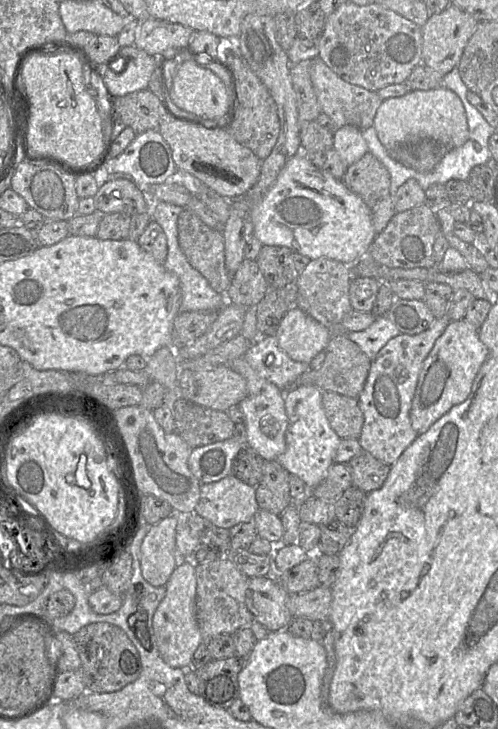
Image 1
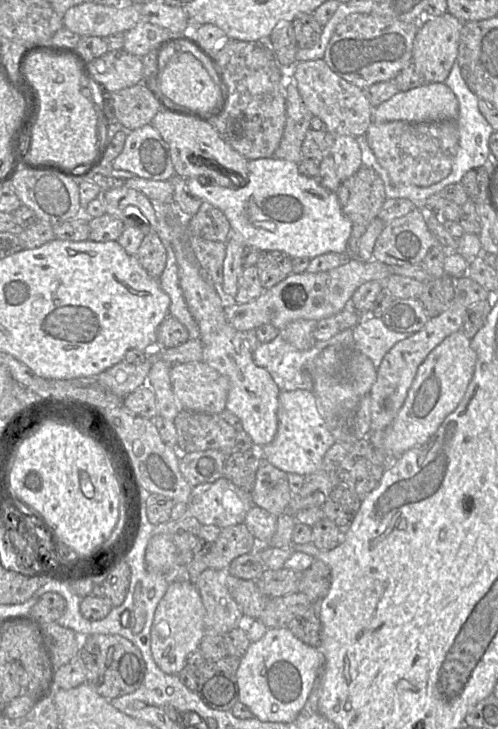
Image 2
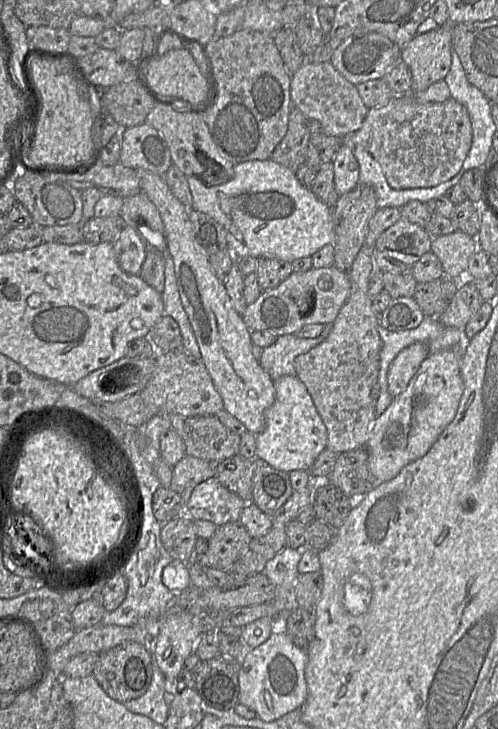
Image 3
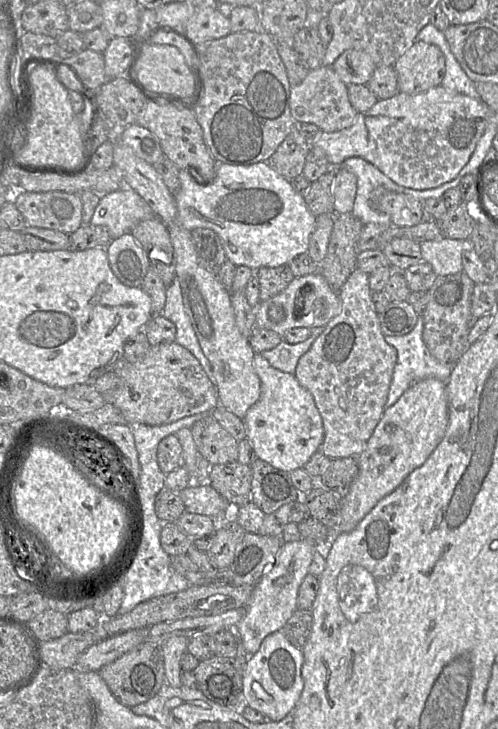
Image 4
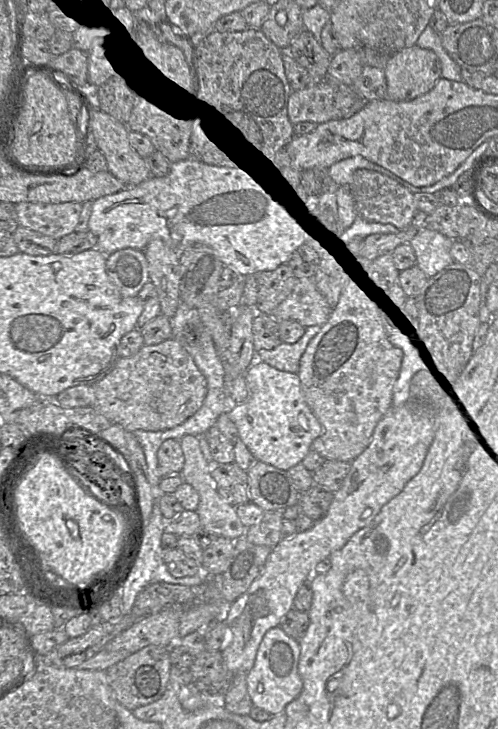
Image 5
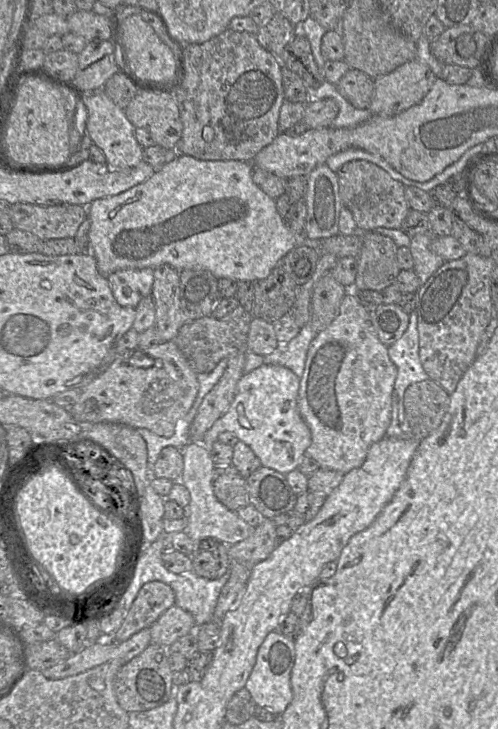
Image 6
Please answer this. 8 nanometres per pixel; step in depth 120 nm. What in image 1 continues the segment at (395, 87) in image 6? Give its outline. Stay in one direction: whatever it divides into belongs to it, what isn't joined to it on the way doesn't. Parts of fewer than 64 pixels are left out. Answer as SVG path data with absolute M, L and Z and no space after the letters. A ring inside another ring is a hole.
M451 4L442 12L430 15L421 27L422 63L440 75L446 75L458 66L463 51L478 23L472 15Z

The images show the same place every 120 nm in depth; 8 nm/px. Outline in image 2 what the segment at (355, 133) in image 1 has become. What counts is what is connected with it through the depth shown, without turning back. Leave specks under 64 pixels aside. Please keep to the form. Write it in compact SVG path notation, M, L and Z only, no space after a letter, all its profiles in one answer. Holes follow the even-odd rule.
M335 136L331 155L340 181L352 176L362 166L361 149L354 136Z

